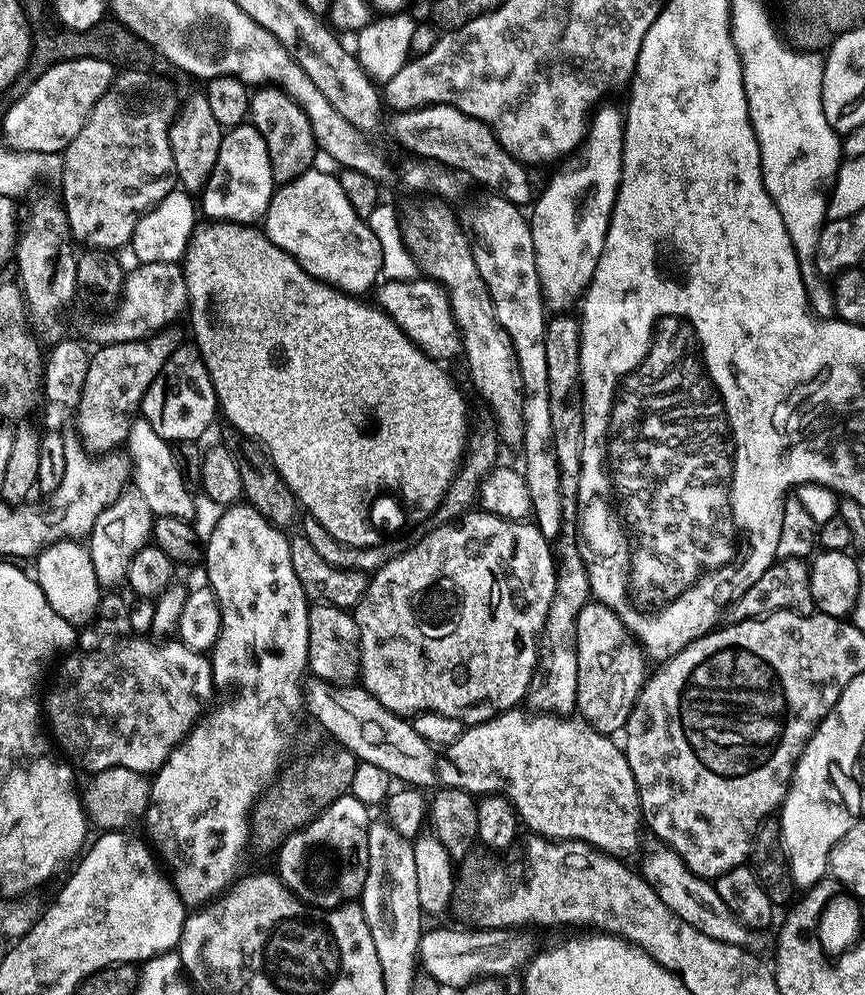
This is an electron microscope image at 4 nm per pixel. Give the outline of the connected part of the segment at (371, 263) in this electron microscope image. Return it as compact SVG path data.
M311 170L291 183L277 187L268 207L268 214L262 221L262 230L270 238L270 242L274 242L274 246L286 250L286 254L293 256L302 266L302 270L345 294L368 292L372 287L373 291L381 279L380 267L385 267L386 264L382 246L378 238L374 238L367 219L355 213L349 199L343 193L339 179L333 174L331 176L328 172Z

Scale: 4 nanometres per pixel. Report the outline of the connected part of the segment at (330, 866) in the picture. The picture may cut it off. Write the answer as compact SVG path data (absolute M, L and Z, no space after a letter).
M351 794L339 796L312 822L308 836L316 843L313 864L308 872L316 884L333 884L340 898L356 898L366 886L368 869L369 805L358 802Z

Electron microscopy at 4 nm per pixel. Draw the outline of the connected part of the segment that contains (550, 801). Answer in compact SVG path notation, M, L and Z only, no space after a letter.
M521 710L503 712L494 718L490 718L481 724L473 724L465 727L464 733L458 738L458 742L448 746L446 755L448 760L444 760L437 766L436 772L440 775L440 784L446 788L461 788L473 794L490 794L495 790L500 790L503 784L508 784L507 799L510 801L517 817L529 829L529 833L537 836L546 836L550 840L580 840L584 844L591 844L593 848L609 854L624 854L627 848L632 848L636 844L636 823L641 823L642 813L640 811L640 791L636 785L636 779L632 773L632 767L628 761L625 749L619 748L615 744L611 735L603 732L595 732L588 724L580 718L559 718L547 714L538 714L532 717L526 716Z

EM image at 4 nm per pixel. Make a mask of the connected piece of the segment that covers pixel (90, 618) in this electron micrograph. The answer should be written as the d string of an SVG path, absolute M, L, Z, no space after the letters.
M60 540L39 553L34 563L34 579L42 594L46 594L46 602L50 602L50 606L54 606L54 610L62 614L66 622L81 626L88 623L91 625L97 619L102 605L102 587L95 576L94 562L87 547L75 541Z

